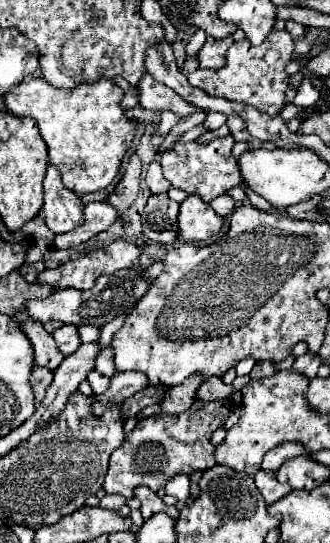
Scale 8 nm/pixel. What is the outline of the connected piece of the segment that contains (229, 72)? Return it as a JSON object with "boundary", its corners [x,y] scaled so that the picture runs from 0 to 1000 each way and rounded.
{"boundary":[[[824,57],[812,72],[788,87],[764,87],[745,72],[709,79],[685,98],[685,120],[655,131],[594,127],[570,138],[570,153],[582,160],[612,164],[642,179],[679,179],[691,186],[727,186],[806,212],[848,212],[867,193],[867,164],[879,138],[867,134],[867,120],[891,109],[891,79],[873,57]]]}

